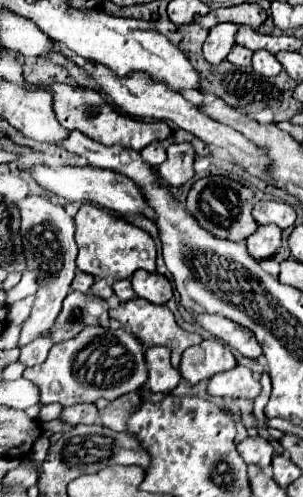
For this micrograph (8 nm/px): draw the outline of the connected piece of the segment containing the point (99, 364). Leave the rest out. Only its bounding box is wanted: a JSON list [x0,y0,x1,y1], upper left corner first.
[24,326,146,406]

